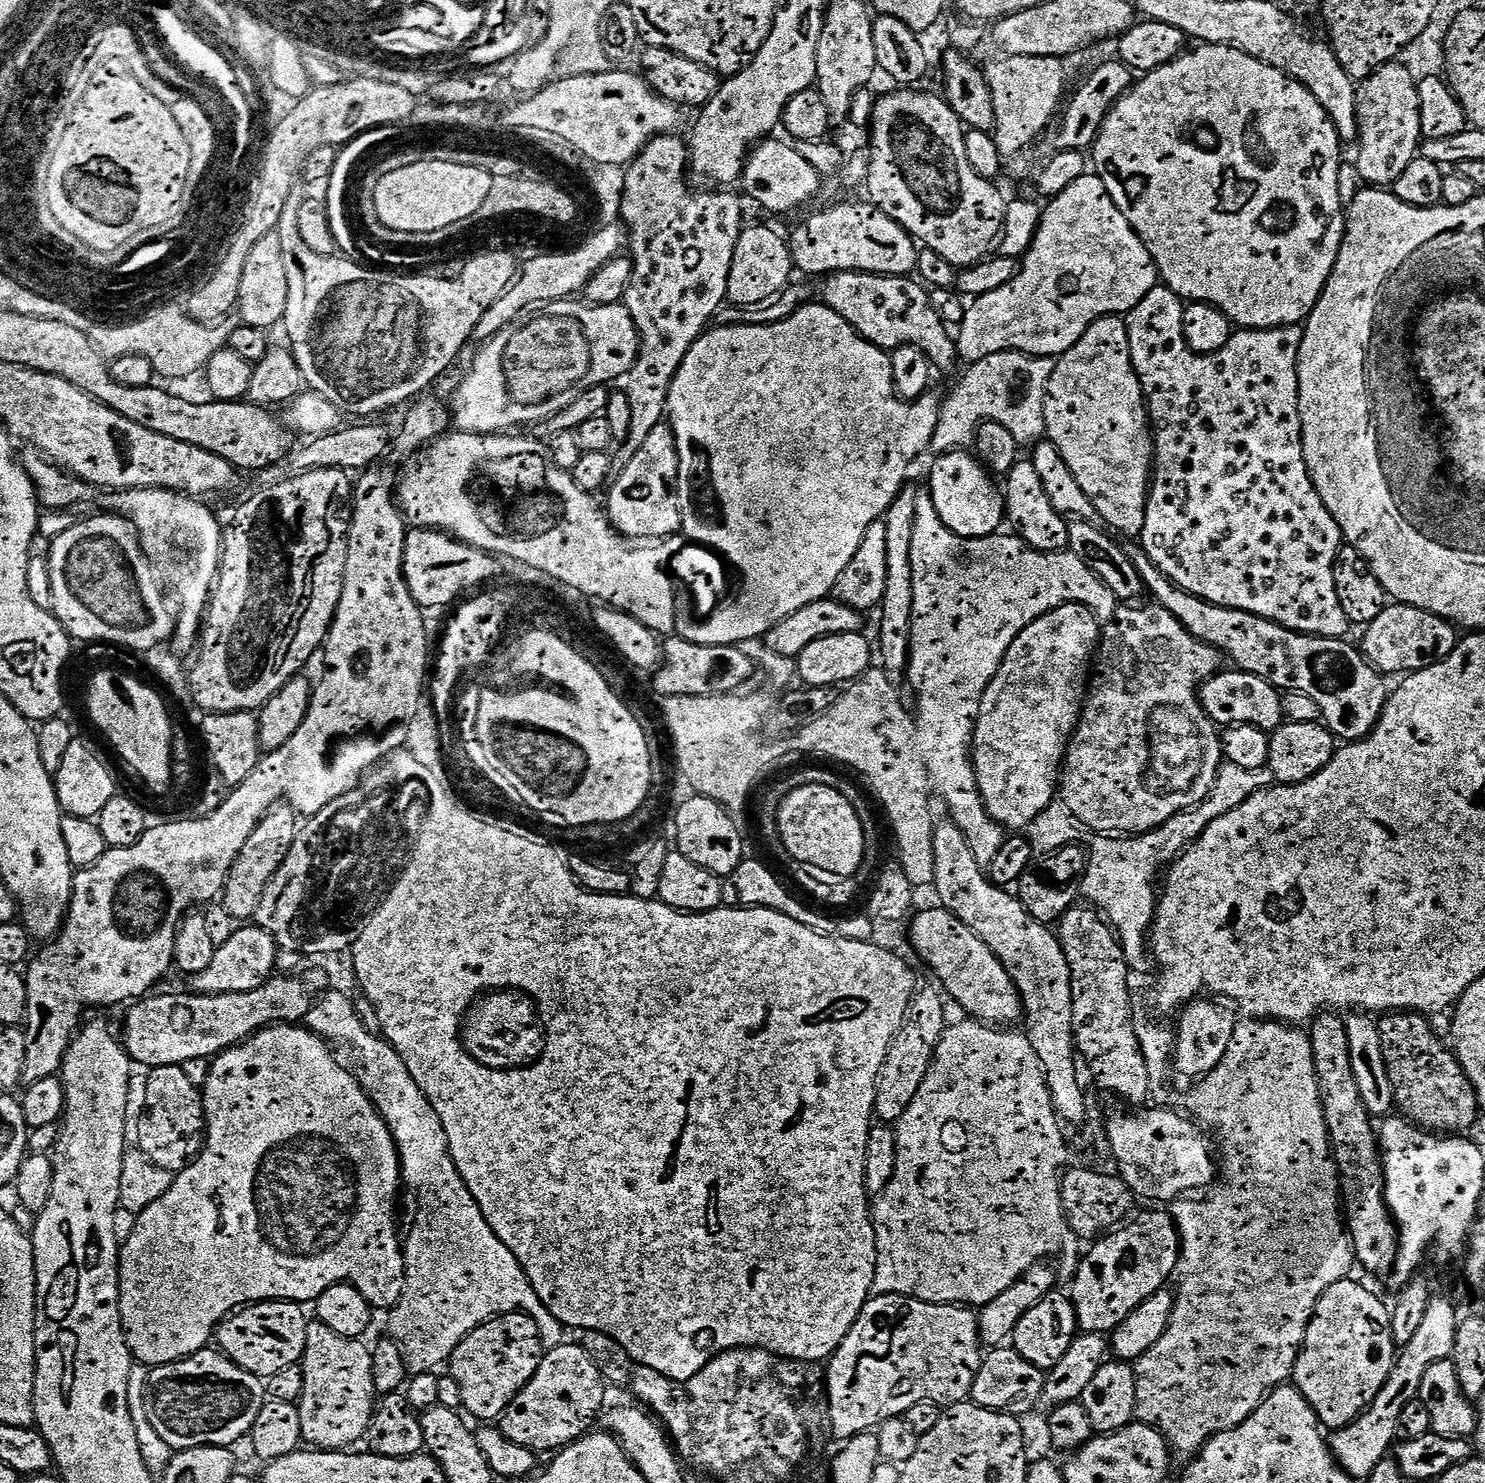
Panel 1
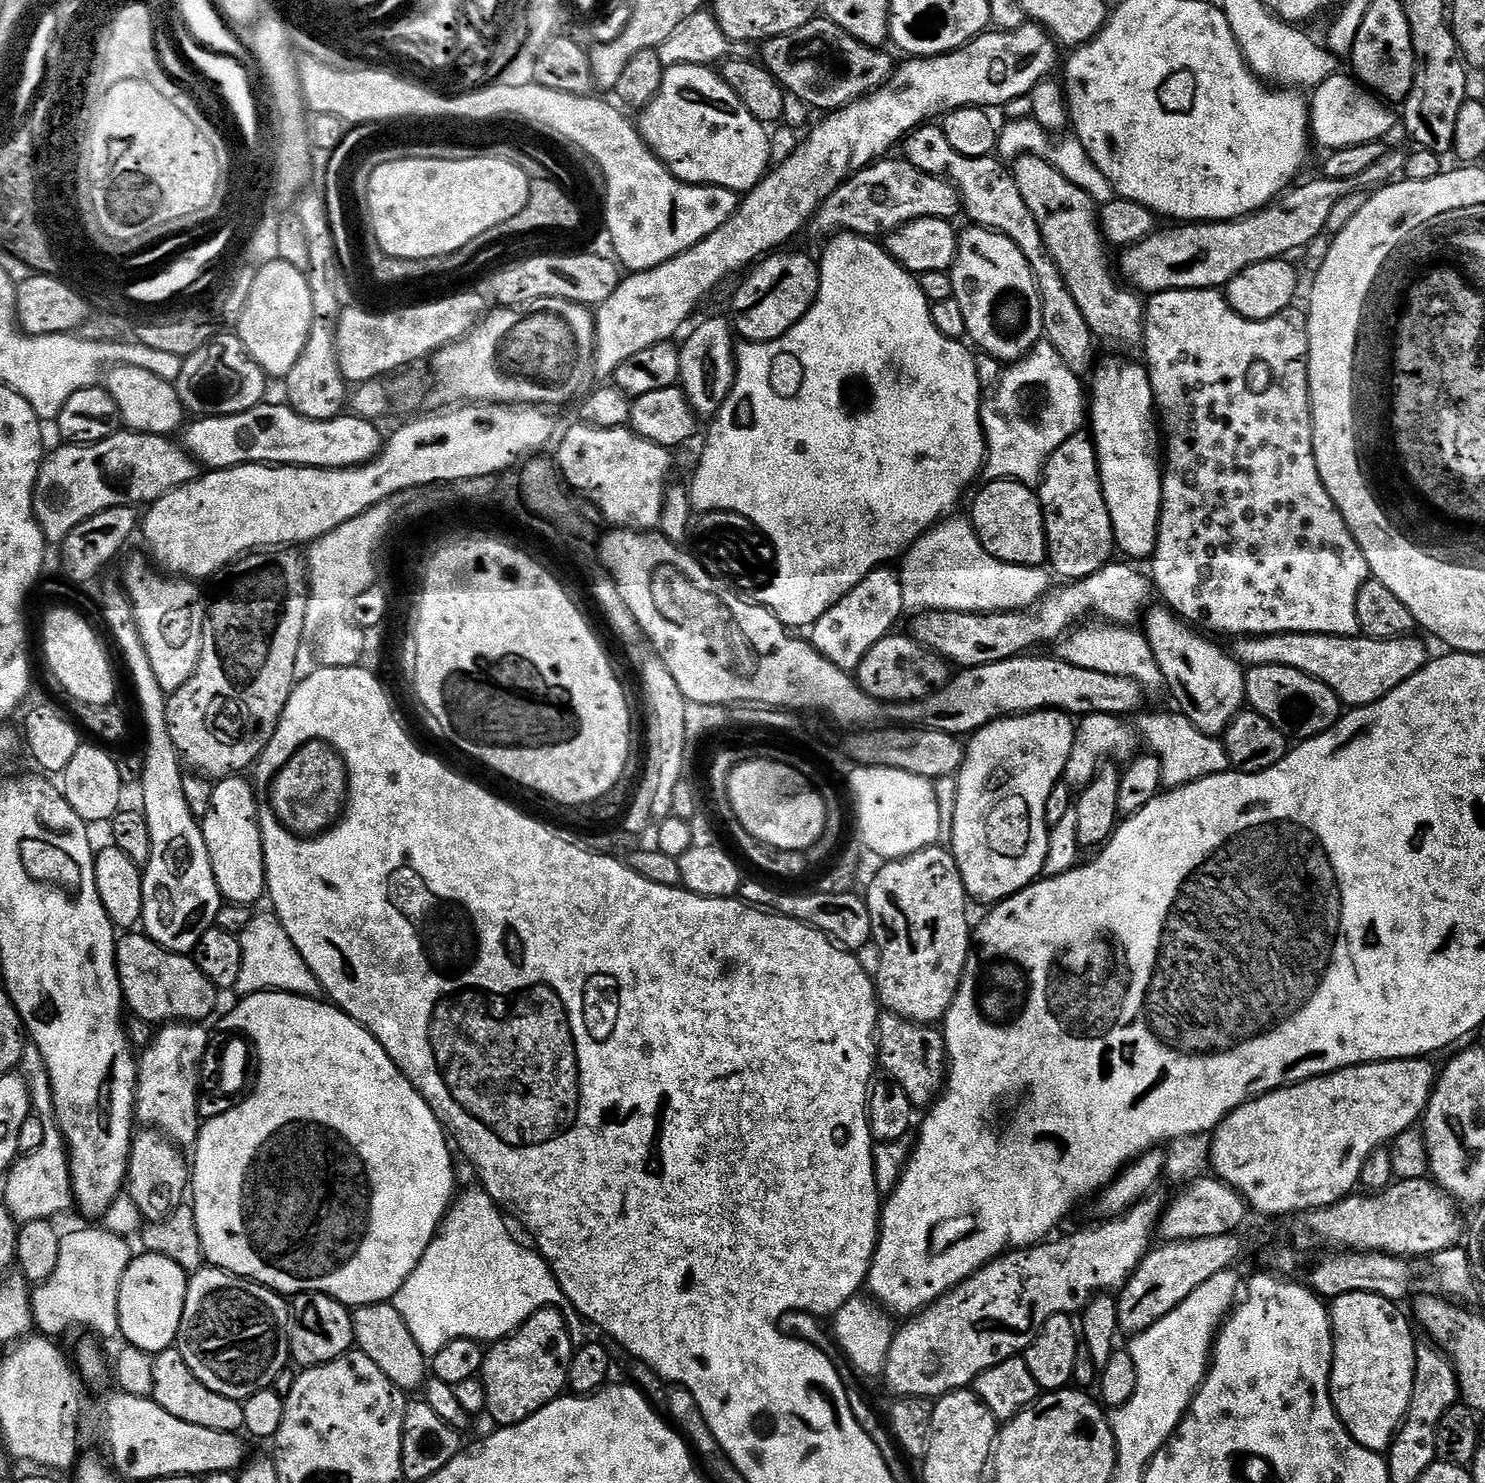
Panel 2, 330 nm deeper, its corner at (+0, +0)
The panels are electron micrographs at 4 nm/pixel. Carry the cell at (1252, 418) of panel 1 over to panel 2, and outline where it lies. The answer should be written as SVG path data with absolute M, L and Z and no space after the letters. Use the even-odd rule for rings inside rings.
M1187 288L1155 293L1147 301L1143 349L1148 350L1149 380L1153 384L1155 407L1166 437L1164 507L1160 521L1160 540L1156 543L1154 588L1164 595L1169 609L1192 626L1212 632L1225 632L1231 638L1273 636L1283 632L1317 632L1319 636L1361 635L1358 622L1358 592L1370 579L1368 563L1346 526L1334 498L1318 474L1312 429L1312 399L1308 389L1308 318L1303 311L1289 310L1269 320L1247 320L1231 305L1223 291ZM1208 368L1220 368L1220 376L1208 376Z

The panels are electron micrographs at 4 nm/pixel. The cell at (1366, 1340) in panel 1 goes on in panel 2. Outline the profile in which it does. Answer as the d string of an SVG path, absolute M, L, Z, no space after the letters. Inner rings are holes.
M1365 1292L1342 1294L1335 1297L1330 1304L1334 1335L1336 1337L1336 1362L1332 1370L1332 1401L1336 1407L1336 1412L1340 1415L1340 1421L1347 1426L1349 1434L1364 1448L1381 1454L1387 1453L1391 1449L1396 1435L1407 1417L1408 1408L1412 1405L1412 1395L1414 1394L1414 1384L1416 1382L1416 1349L1418 1341L1412 1337L1412 1328L1408 1325L1407 1318L1400 1313L1400 1308L1399 1303L1382 1298L1378 1294L1366 1294Z

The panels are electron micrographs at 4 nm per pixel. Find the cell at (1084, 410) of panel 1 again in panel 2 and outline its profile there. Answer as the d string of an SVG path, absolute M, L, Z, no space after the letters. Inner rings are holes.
M1114 358L1099 363L1093 380L1095 392L1090 396L1090 435L1096 442L1096 455L1100 458L1100 484L1104 487L1104 497L1116 530L1116 547L1129 556L1125 556L1129 561L1140 562L1136 560L1144 560L1147 556L1148 559L1155 557L1164 507L1162 432L1154 411L1153 384L1145 365L1119 363Z

